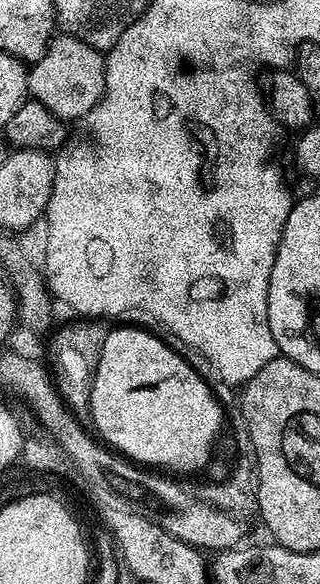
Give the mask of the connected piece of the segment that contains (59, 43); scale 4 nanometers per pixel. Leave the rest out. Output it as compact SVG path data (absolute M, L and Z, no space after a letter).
M65 33L54 36L44 57L29 68L29 96L63 121L85 120L86 114L102 99L105 88L105 56L95 47Z

